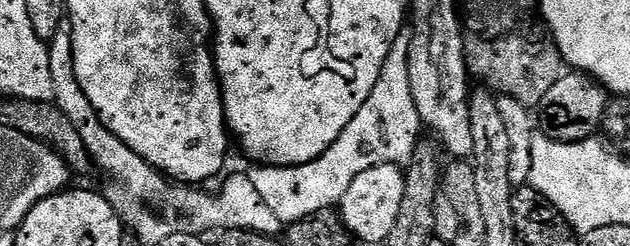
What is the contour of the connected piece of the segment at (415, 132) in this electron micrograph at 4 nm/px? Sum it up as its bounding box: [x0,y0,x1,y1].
[249,34,421,226]

